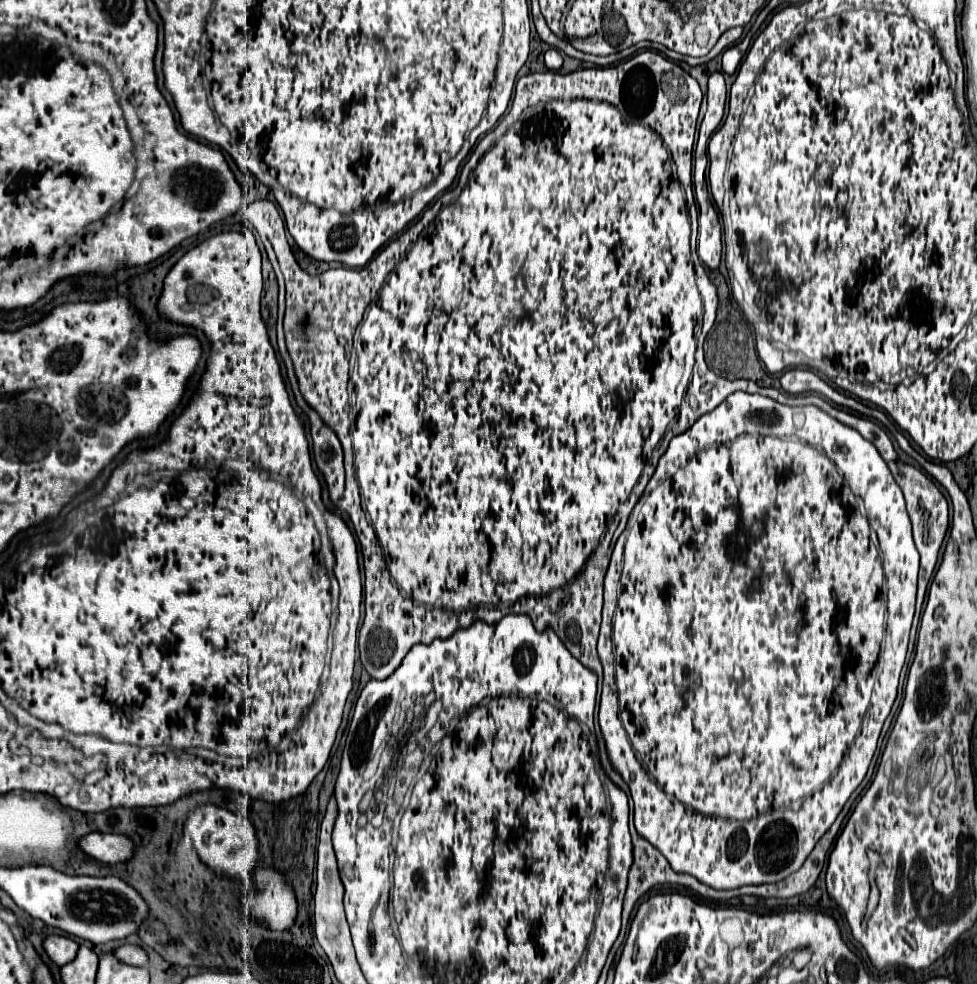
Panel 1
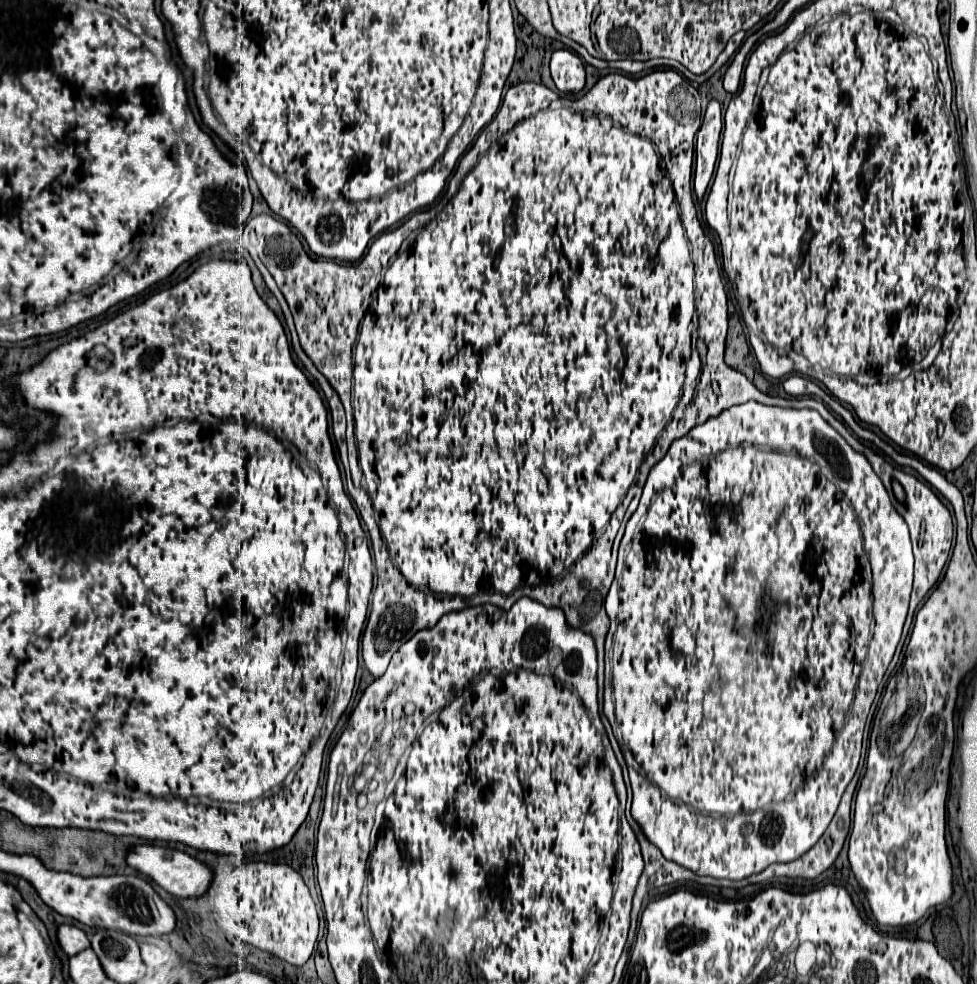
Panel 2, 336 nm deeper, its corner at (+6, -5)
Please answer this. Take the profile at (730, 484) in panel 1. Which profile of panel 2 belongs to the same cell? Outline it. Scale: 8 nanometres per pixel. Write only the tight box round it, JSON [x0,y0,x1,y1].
[603,401,914,879]

